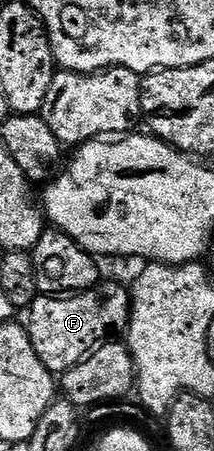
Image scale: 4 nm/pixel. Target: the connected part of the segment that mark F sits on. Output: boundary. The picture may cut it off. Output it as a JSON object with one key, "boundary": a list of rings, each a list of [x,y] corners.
{"boundary":[[[105,283],[92,287],[88,291],[79,291],[65,297],[39,295],[30,304],[28,308],[30,340],[36,349],[36,357],[40,357],[42,364],[52,373],[64,373],[68,369],[72,369],[82,362],[91,351],[115,337],[121,336],[127,330],[130,324],[131,292],[125,286],[122,288],[118,283]]]}

